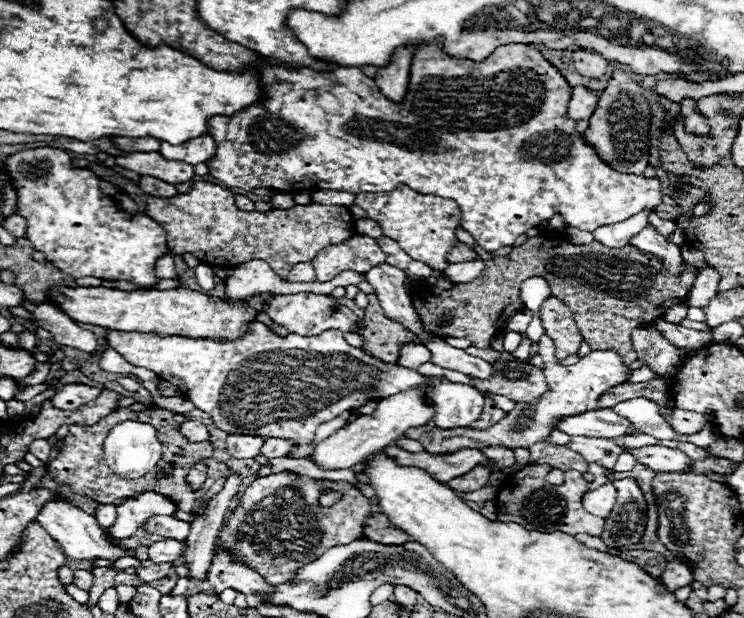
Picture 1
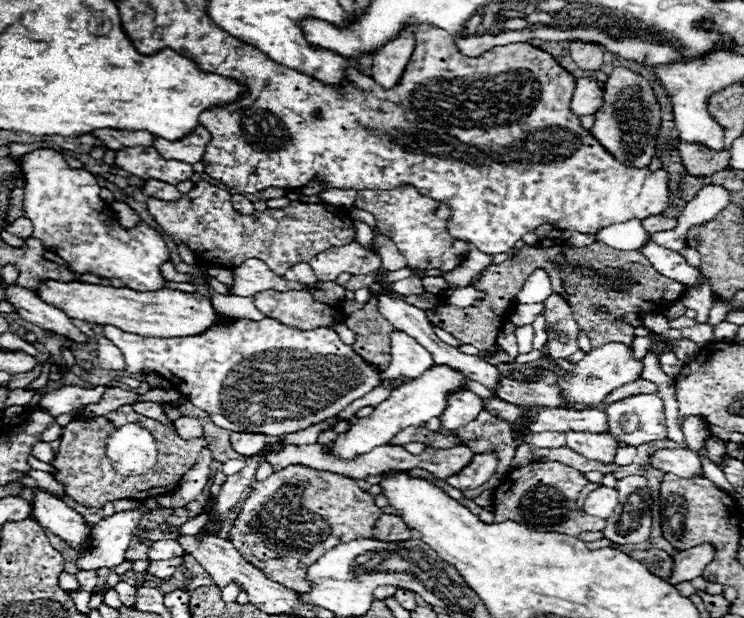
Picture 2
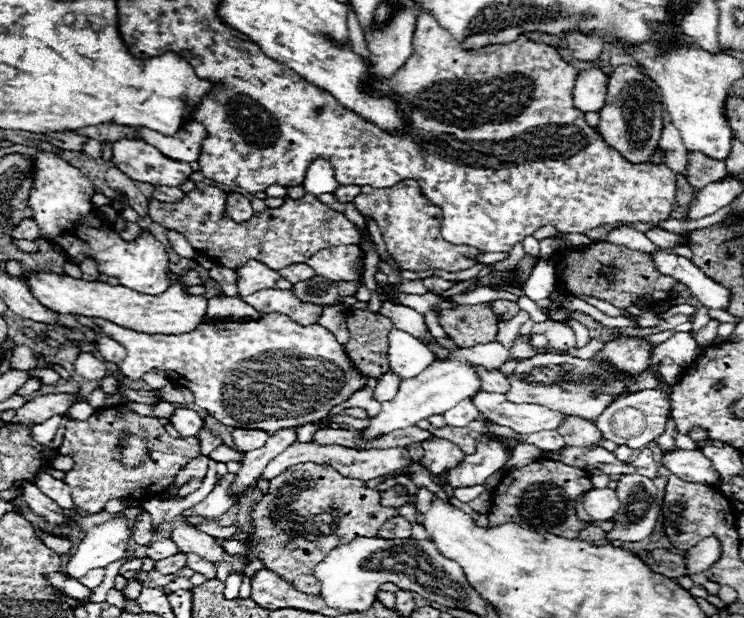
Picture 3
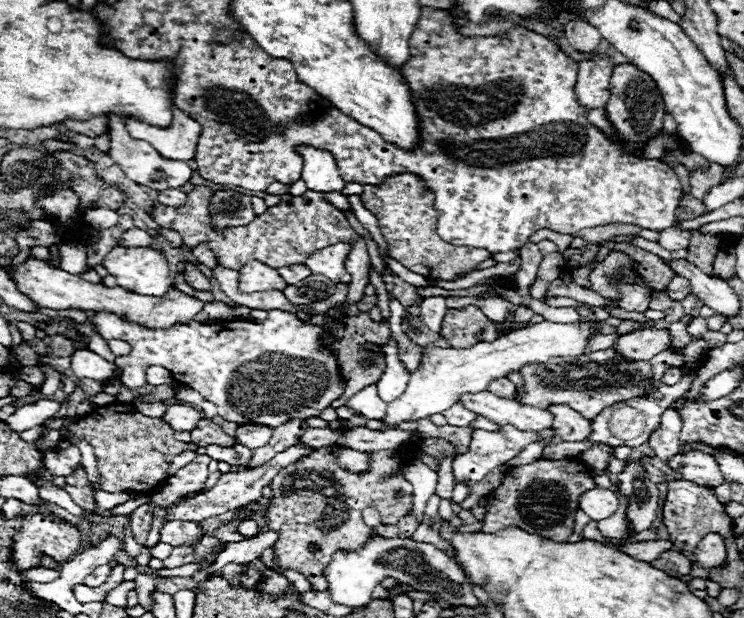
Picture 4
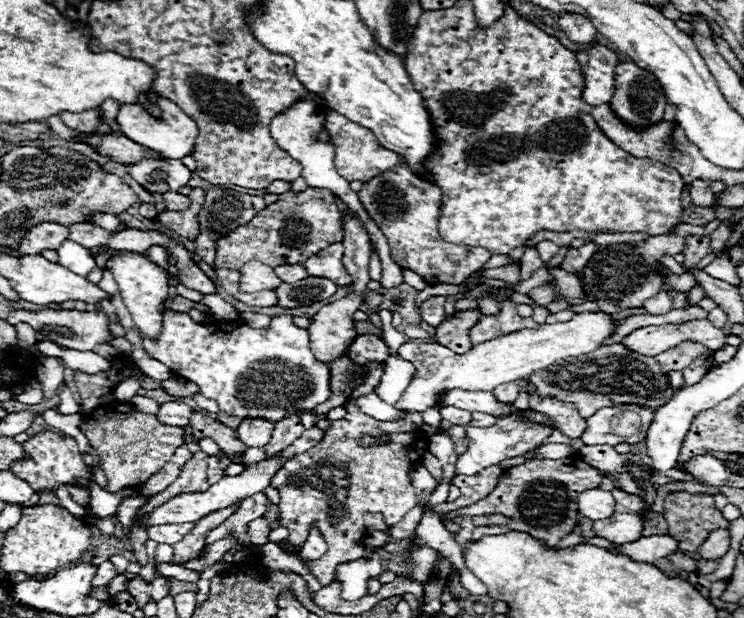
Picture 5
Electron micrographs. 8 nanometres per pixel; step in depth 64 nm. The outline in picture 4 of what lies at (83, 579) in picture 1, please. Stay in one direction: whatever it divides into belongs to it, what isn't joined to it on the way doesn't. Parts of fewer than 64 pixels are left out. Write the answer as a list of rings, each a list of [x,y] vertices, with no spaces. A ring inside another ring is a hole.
[[[104,564],[104,566],[98,566],[98,568],[84,580],[84,584],[90,586],[90,588],[96,588],[96,586],[104,584],[104,582],[108,580],[108,576],[110,576],[110,566]]]

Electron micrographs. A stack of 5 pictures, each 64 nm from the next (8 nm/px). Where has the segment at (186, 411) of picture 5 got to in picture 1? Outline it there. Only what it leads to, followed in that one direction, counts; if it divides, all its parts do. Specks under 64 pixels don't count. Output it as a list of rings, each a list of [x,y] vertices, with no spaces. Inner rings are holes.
[[[188,420],[188,422],[180,424],[180,432],[182,432],[190,442],[206,442],[206,440],[210,440],[210,434],[208,434],[206,424],[202,424],[202,422],[198,422],[198,420]]]

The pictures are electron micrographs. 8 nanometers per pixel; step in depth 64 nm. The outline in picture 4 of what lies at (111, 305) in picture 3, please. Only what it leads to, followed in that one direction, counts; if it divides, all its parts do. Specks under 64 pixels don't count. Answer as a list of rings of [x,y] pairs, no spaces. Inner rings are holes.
[[[28,258],[16,270],[12,270],[10,276],[20,286],[20,292],[26,294],[30,300],[34,300],[40,308],[52,308],[52,310],[78,308],[84,312],[88,310],[90,312],[112,312],[128,324],[140,324],[150,330],[164,330],[164,328],[172,328],[174,324],[194,322],[194,316],[204,308],[202,300],[180,292],[176,286],[172,286],[172,290],[160,298],[144,298],[142,294],[132,294],[120,286],[108,288],[104,284],[86,282],[84,278],[64,272],[60,268],[48,266],[44,260],[38,260],[38,258]]]

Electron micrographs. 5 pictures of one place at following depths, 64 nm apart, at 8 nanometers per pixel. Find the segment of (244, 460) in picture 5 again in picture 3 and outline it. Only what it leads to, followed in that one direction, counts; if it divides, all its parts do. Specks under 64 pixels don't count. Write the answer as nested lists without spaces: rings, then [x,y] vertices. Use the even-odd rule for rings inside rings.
[[[218,446],[210,456],[212,456],[212,460],[216,460],[216,462],[228,462],[228,460],[242,460],[242,458],[244,458],[242,452],[230,450],[230,448],[226,448],[226,446]]]

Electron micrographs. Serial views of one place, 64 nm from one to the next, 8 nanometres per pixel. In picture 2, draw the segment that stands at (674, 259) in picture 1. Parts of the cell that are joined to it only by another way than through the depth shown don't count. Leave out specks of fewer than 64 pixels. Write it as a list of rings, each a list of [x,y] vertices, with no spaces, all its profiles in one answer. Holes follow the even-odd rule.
[[[648,236],[648,242],[640,248],[640,252],[652,262],[652,266],[660,274],[664,274],[668,278],[674,278],[676,282],[684,282],[688,288],[696,286],[698,280],[700,280],[700,276],[702,276],[676,250],[668,250],[668,248],[656,244],[652,240],[652,236]]]

